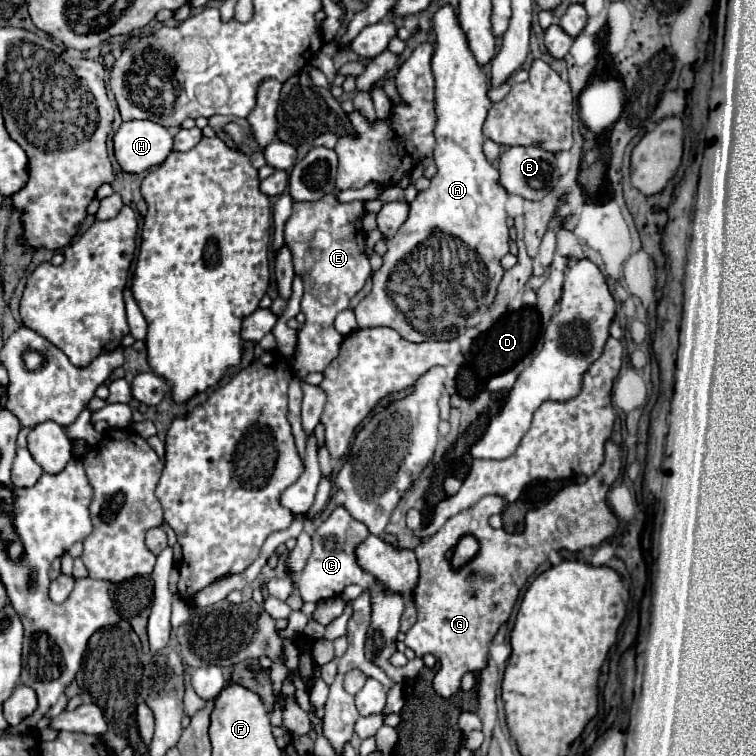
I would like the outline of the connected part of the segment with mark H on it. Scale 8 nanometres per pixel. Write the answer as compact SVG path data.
M150 120L122 122L114 134L114 156L120 168L130 174L140 174L162 164L170 152L170 132Z

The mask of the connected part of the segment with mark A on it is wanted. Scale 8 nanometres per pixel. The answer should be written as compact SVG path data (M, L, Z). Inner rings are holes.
M442 6L436 16L434 16L434 30L438 36L436 42L436 52L432 58L432 72L436 78L436 114L438 114L438 124L434 130L436 136L436 146L434 146L434 164L438 168L436 176L430 180L430 188L426 188L424 192L418 192L418 196L414 198L414 202L410 204L410 216L408 220L400 226L400 230L392 236L386 238L386 254L384 254L384 264L380 270L376 270L372 274L374 278L374 286L372 292L354 308L356 320L358 320L358 328L376 328L376 326L388 326L398 330L398 334L402 338L406 338L408 342L426 342L426 340L440 340L440 342L448 342L448 340L456 340L464 334L466 328L476 326L482 318L482 314L490 308L498 284L502 282L502 266L500 266L500 258L504 254L508 254L508 214L506 214L506 200L508 200L508 192L500 186L498 180L498 170L486 160L484 152L482 152L482 144L484 144L484 134L482 134L482 124L486 120L488 108L492 106L492 102L488 100L488 80L486 74L482 72L482 68L476 64L474 56L468 50L468 42L466 36L458 24L456 12L452 10L452 6ZM442 248L450 250L450 256L456 248L456 256L458 250L462 250L462 258L458 256L458 260L462 260L462 268L464 268L464 278L462 278L462 296L458 294L456 300L446 300L442 304L436 302L424 302L428 298L426 288L430 286L426 280L432 274L436 278L436 272L432 270L436 260L440 262L442 256ZM390 292L398 292L398 294L410 294L420 300L420 304L414 310L400 310L398 304L392 300Z

